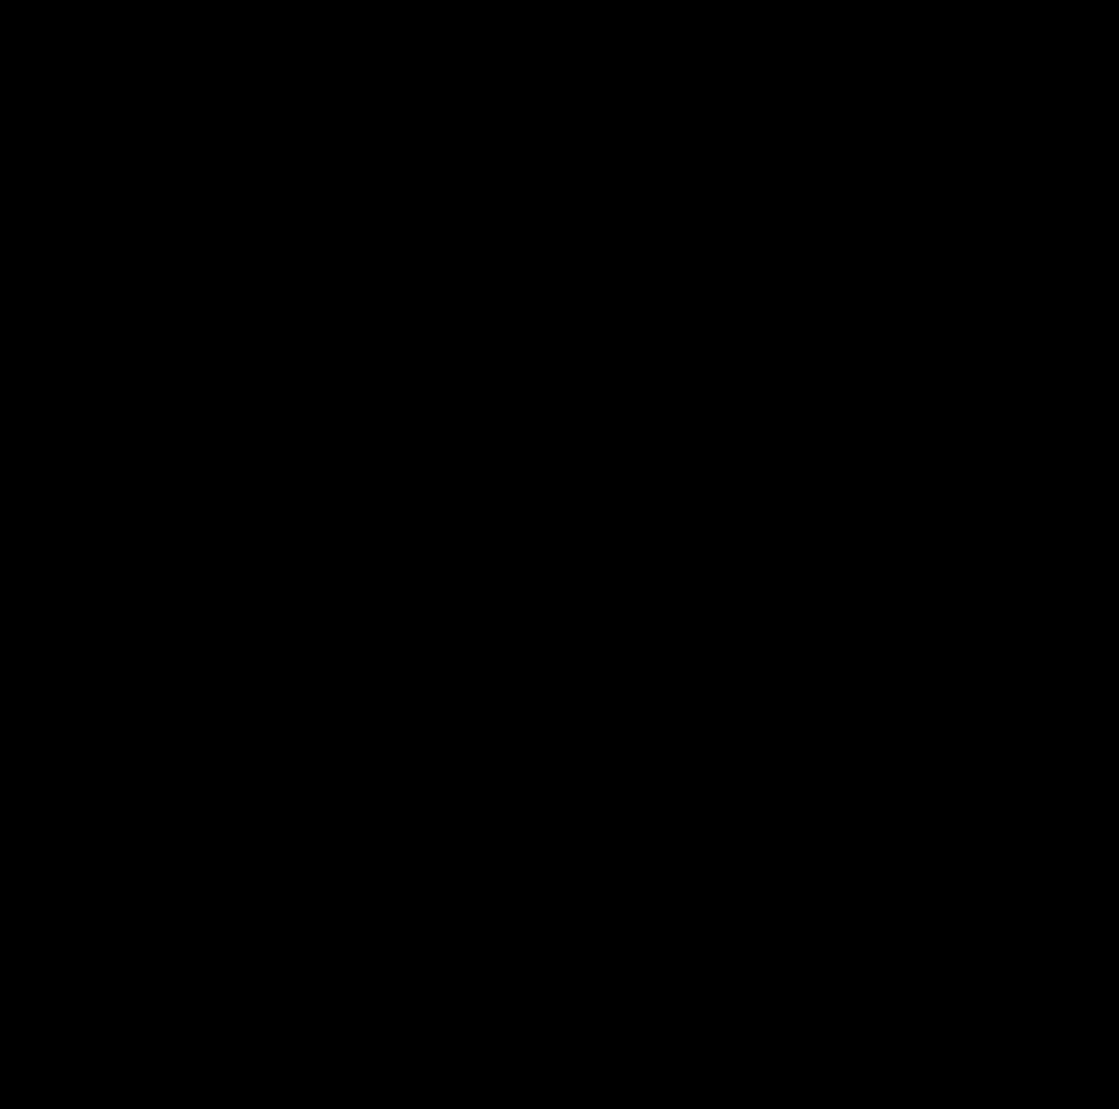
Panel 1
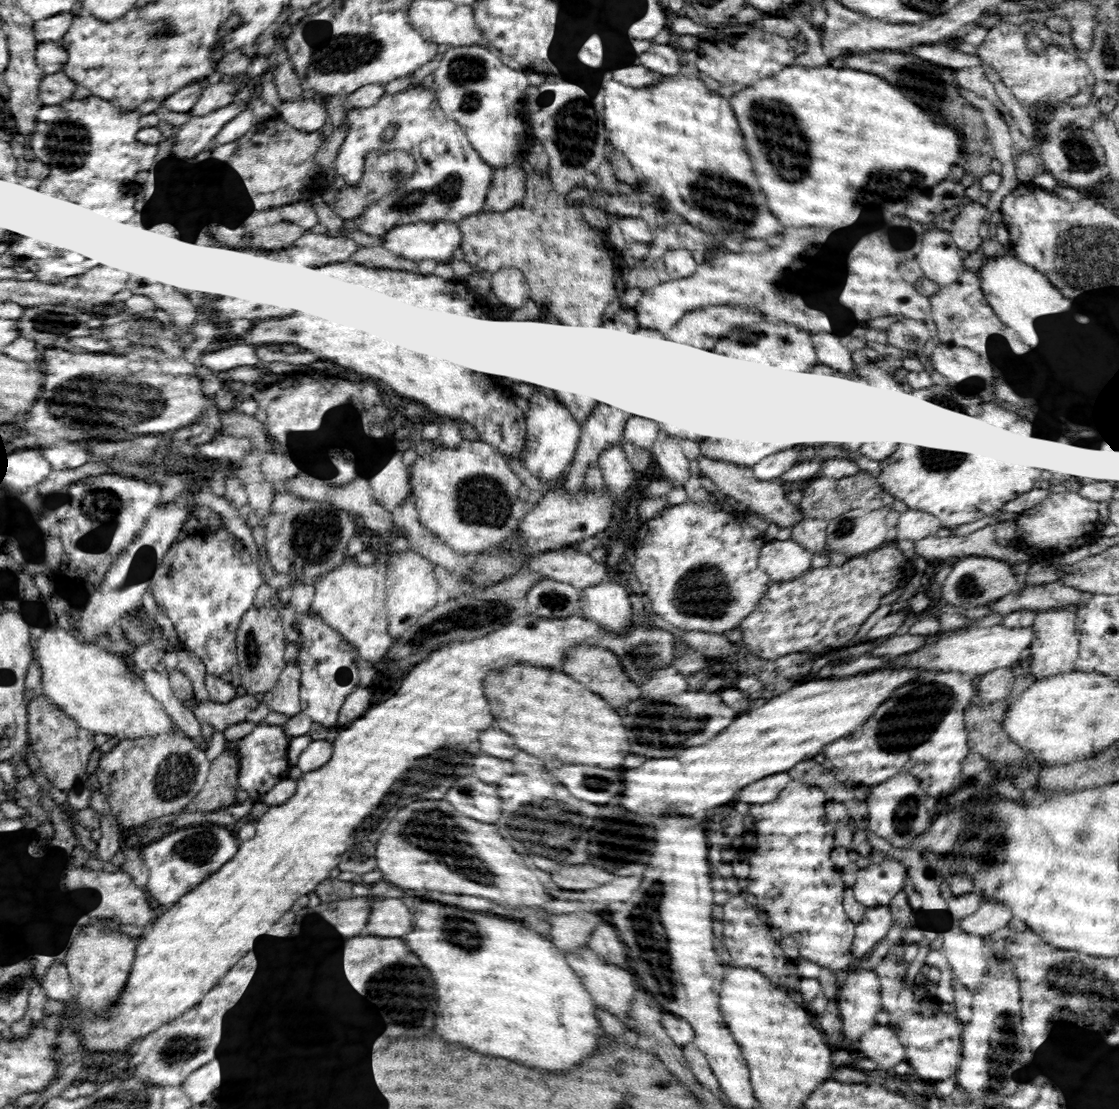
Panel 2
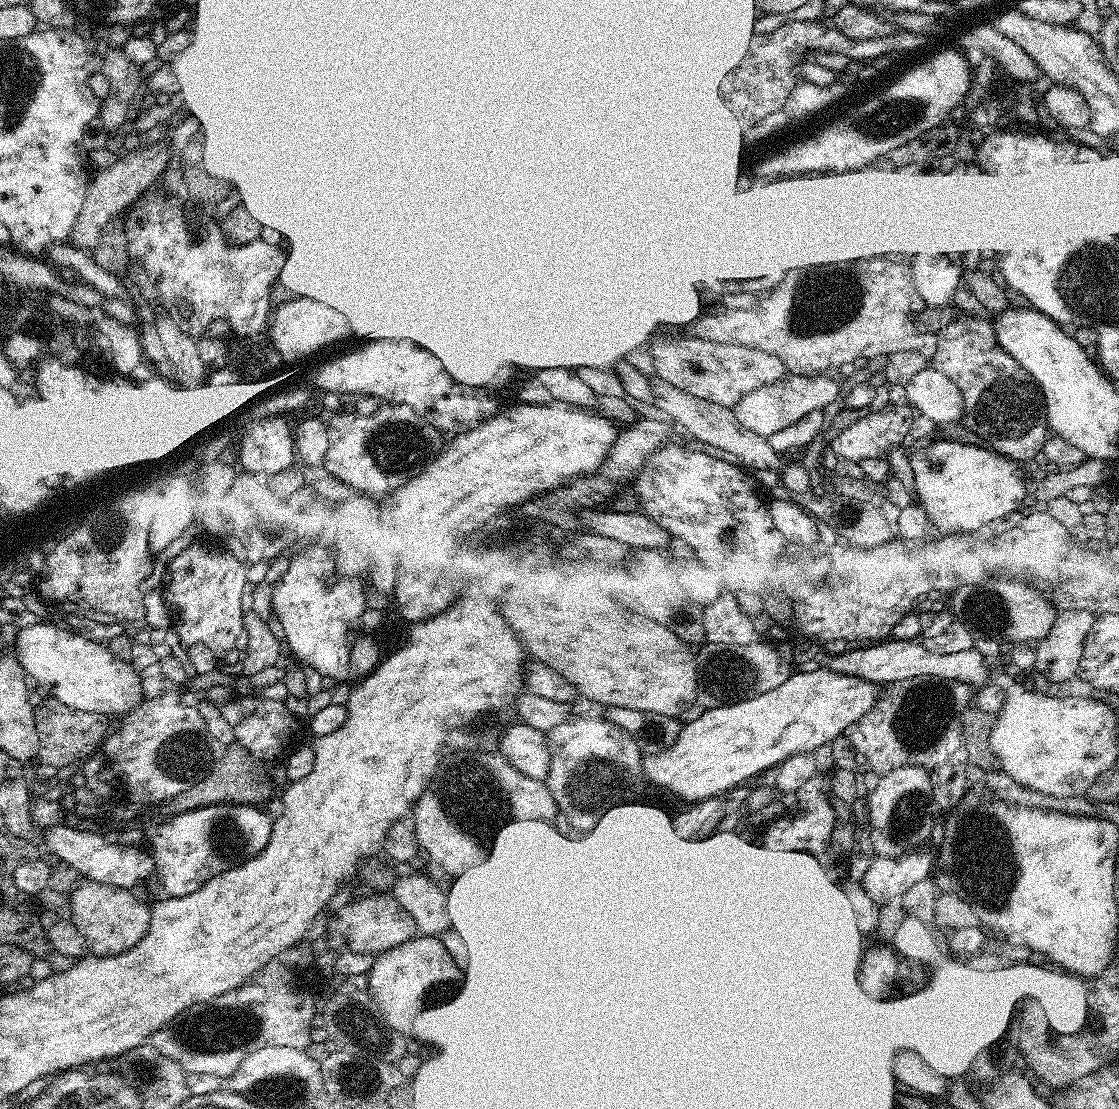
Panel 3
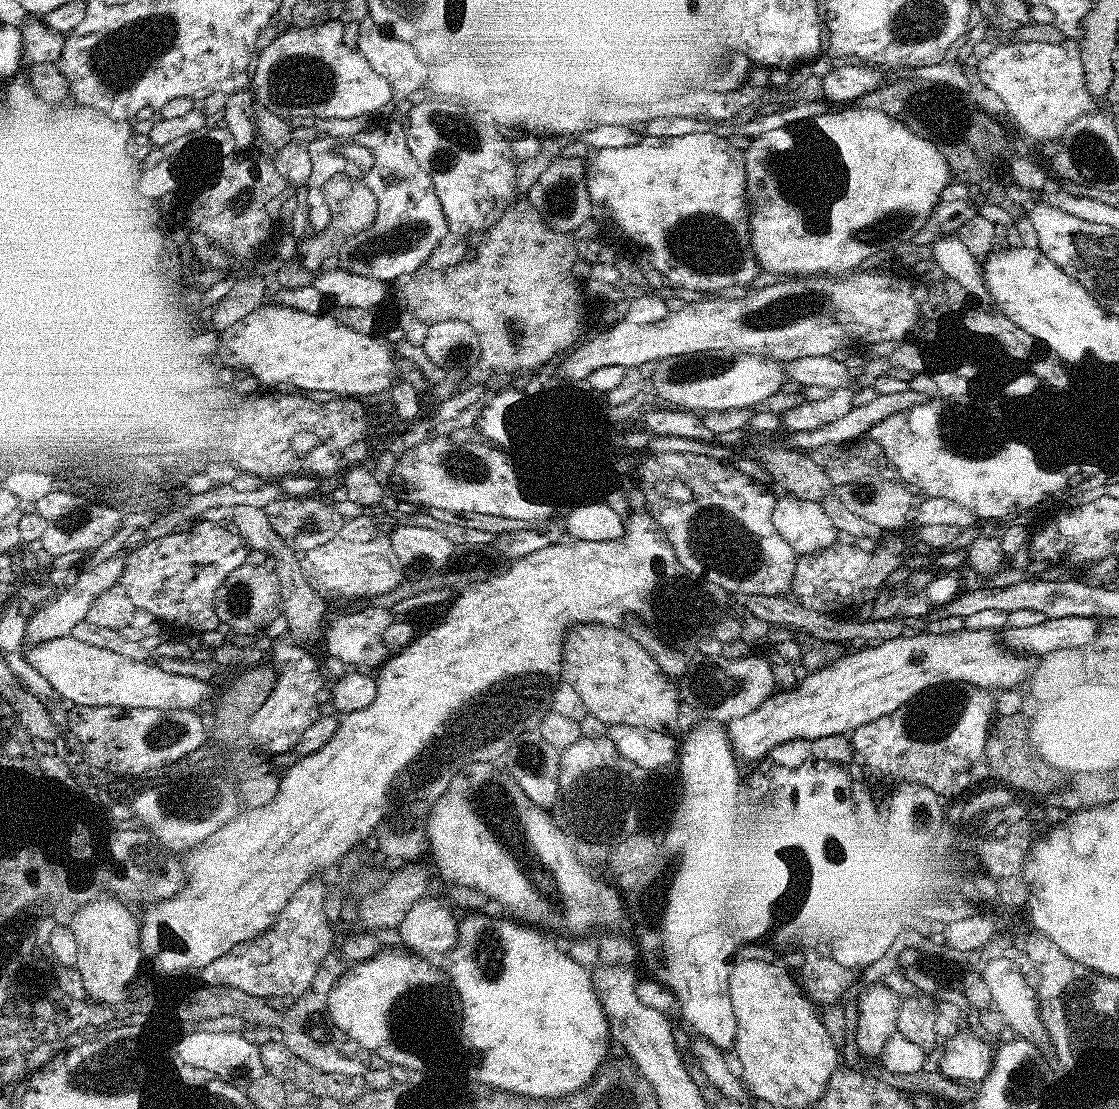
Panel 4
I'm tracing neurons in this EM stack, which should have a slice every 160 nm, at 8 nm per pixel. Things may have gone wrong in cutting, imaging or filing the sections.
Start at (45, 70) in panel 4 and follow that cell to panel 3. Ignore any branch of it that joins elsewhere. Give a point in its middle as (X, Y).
(18, 22)

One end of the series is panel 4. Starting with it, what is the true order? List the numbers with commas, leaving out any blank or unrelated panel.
4, 2, 3

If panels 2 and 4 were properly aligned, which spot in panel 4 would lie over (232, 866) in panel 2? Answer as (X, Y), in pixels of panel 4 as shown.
(241, 826)

